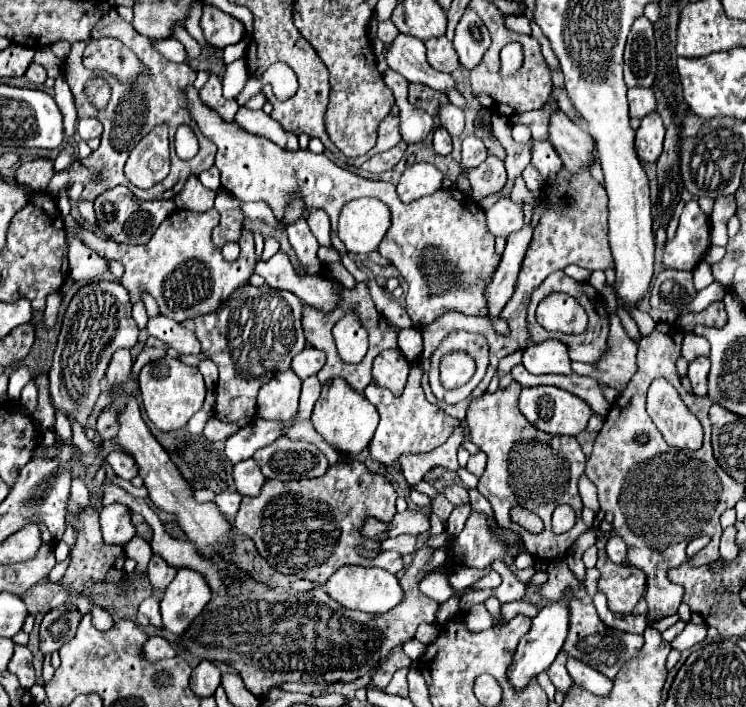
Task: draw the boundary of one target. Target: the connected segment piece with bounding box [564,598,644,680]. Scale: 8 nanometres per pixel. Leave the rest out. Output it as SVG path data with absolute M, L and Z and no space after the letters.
M572 598L572 600L568 600L568 610L570 610L570 620L568 620L568 636L564 642L566 654L596 668L598 672L602 672L610 680L616 676L616 672L620 670L620 666L624 662L634 658L634 654L638 654L638 650L644 644L642 634L624 634L620 630L608 628L598 618L598 614L590 602L582 602L578 598Z

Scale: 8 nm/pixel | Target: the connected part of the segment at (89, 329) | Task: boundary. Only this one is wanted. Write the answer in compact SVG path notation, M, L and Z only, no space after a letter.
M96 280L82 286L70 300L54 360L48 372L52 402L58 410L72 414L82 426L88 424L92 408L100 396L100 380L116 348L132 348L138 340L138 326L132 318L128 290L118 282Z

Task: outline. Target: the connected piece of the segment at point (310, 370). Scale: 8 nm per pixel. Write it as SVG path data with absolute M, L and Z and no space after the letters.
M306 346L300 354L296 354L296 356L292 358L292 370L304 380L304 378L308 378L308 376L318 374L318 370L324 366L324 362L326 362L324 352L316 350L316 348L312 348L312 346Z

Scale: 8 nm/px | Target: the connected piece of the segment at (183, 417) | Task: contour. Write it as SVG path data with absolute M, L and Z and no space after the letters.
M164 356L146 364L138 374L138 382L140 382L146 414L154 422L154 426L160 428L162 432L184 428L186 422L202 408L202 402L206 396L204 378L198 372L198 368L186 366L178 358L170 358L170 356Z

